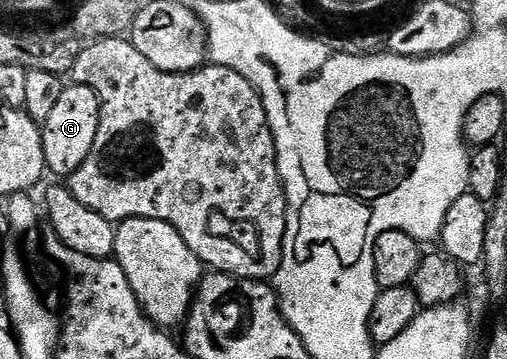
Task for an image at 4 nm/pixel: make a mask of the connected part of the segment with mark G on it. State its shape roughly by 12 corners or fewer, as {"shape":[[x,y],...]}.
{"shape":[[63,86],[42,128],[44,161],[68,177],[88,161],[102,103]]}

